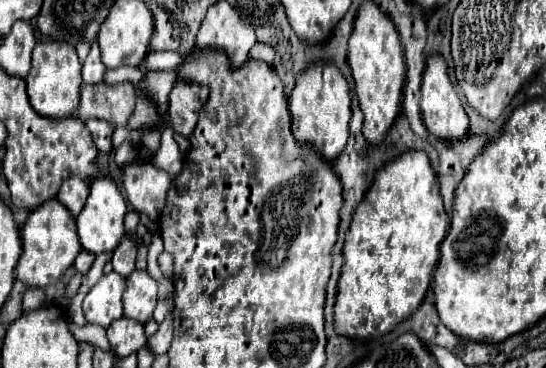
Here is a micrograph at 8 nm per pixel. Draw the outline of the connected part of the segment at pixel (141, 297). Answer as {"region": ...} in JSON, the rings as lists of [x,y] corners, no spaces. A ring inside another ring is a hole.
{"region":[[[134,270],[126,278],[126,290],[122,296],[124,316],[138,320],[140,324],[148,322],[156,308],[156,292],[156,280],[150,278],[146,270]]]}

